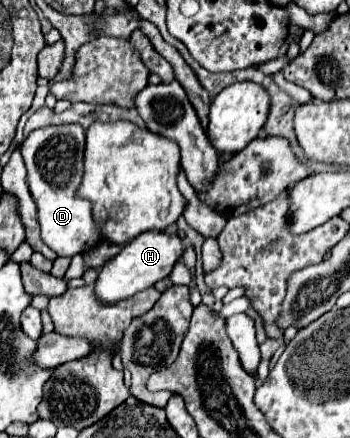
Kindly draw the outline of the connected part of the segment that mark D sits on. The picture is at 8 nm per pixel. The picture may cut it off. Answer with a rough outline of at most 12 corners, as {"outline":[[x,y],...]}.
{"outline":[[80,124],[30,132],[20,148],[42,240],[58,256],[102,240],[76,194]]}

